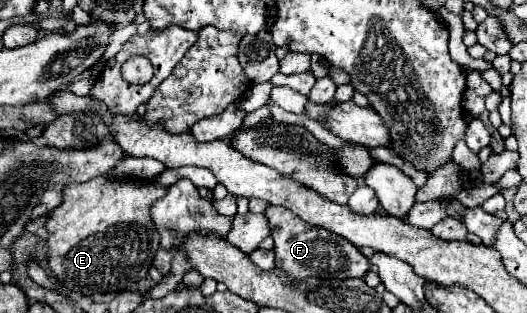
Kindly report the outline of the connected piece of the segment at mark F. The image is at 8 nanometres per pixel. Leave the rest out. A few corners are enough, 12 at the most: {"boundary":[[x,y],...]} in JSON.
{"boundary":[[283,206],[265,216],[291,278],[365,278],[349,240]]}

